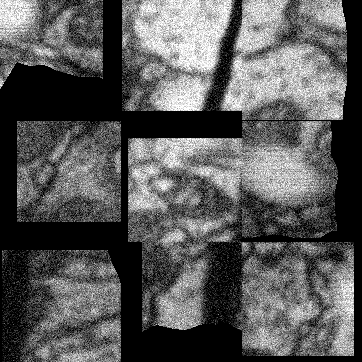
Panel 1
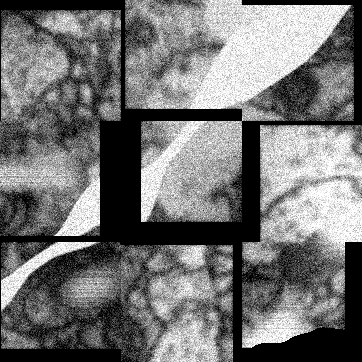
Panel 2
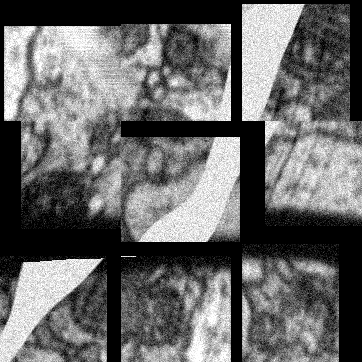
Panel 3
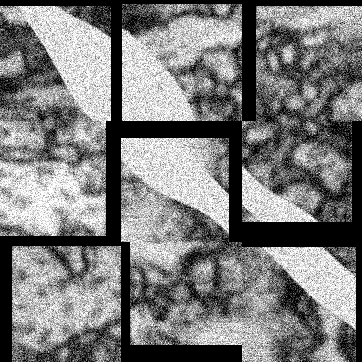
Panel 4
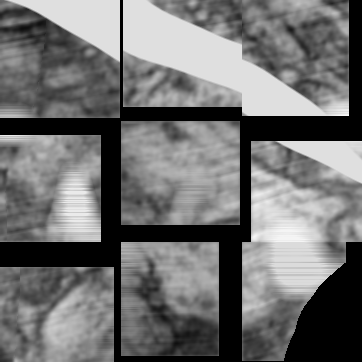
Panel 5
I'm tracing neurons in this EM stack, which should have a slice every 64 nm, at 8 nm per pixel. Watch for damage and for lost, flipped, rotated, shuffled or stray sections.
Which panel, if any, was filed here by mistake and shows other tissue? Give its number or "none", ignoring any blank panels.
none

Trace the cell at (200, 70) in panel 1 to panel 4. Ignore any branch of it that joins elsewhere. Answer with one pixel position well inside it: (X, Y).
(43, 196)

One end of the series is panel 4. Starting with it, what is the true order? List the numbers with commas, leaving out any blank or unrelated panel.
4, 5, 2, 3, 1

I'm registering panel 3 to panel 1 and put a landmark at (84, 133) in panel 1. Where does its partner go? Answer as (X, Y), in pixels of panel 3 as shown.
(106, 161)

